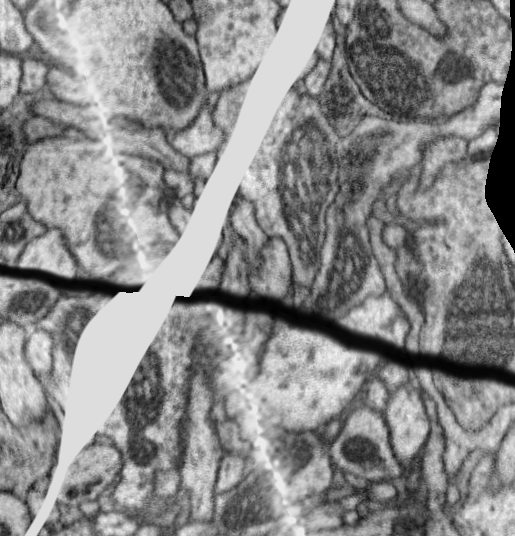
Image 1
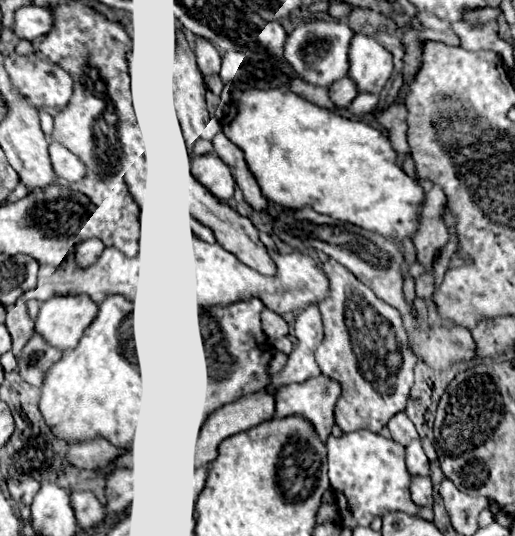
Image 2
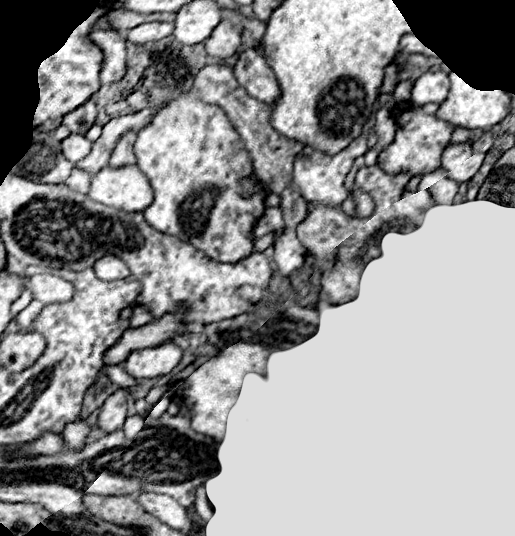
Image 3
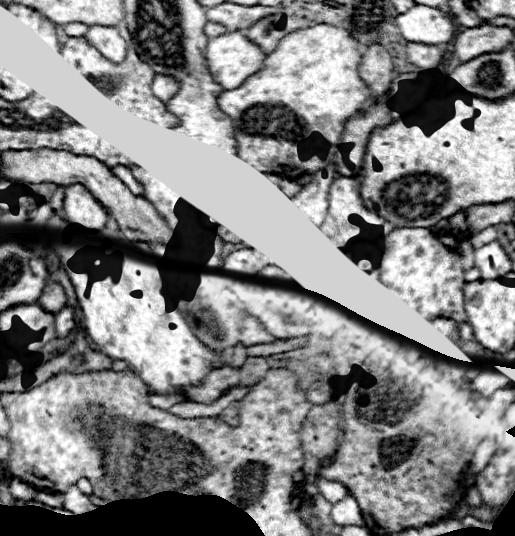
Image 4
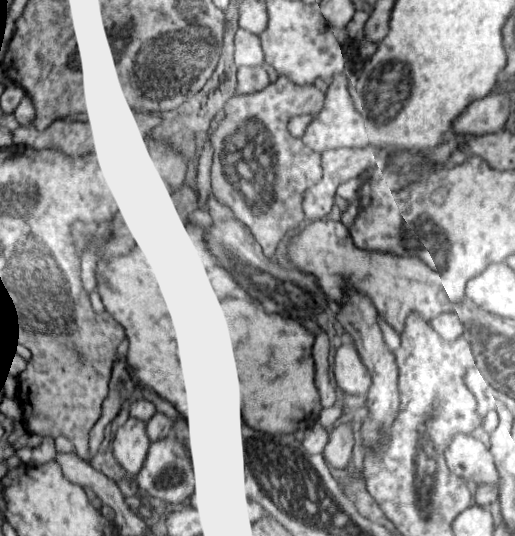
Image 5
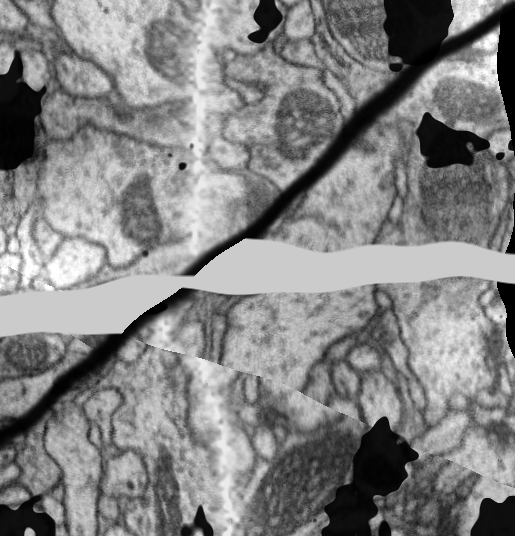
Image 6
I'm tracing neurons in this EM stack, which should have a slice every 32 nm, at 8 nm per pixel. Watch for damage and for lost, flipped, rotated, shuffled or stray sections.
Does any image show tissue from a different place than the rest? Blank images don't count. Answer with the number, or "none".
none

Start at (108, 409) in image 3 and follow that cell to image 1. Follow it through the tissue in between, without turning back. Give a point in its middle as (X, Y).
(231, 471)

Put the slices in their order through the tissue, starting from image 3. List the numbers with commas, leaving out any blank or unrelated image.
3, 6, 5, 4, 2, 1

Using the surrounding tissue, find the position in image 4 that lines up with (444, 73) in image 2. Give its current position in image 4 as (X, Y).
(36, 413)

